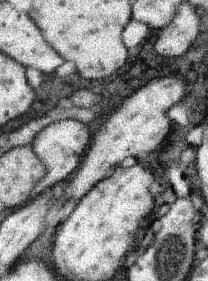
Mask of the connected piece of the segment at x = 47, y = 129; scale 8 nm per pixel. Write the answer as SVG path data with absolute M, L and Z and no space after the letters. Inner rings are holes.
M59 120L46 125L39 131L31 147L37 157L42 159L46 167L46 174L43 179L35 184L35 187L29 193L29 199L35 199L42 191L52 188L59 181L69 180L81 166L81 161L86 153L85 149L88 149L89 139L91 139L91 133L88 124L84 124L79 120Z

